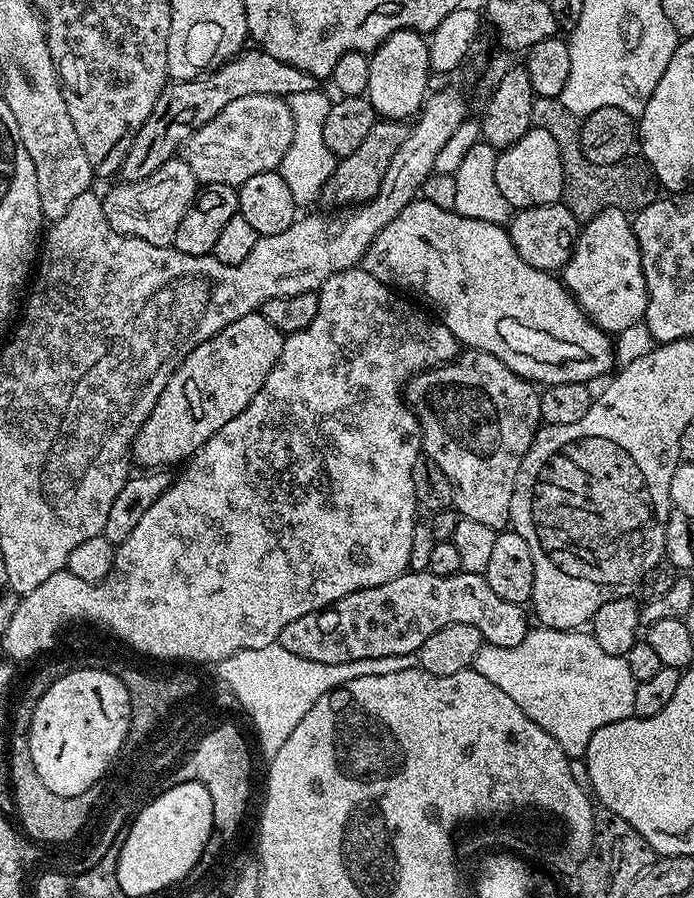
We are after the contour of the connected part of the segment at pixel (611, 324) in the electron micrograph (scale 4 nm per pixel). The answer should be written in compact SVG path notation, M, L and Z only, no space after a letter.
M608 208L590 218L579 229L572 256L562 269L562 279L583 312L604 332L615 334L641 323L648 305L648 291L629 213Z

